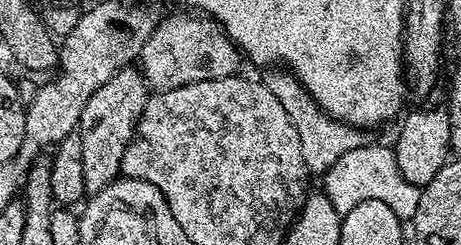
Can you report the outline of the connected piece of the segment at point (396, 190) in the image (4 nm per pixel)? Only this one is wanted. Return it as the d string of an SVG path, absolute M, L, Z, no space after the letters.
M369 144L354 148L339 157L334 165L322 174L322 192L334 204L341 215L346 215L364 200L382 200L401 220L410 220L418 212L421 187L410 184L402 172L398 172L396 151L391 145L376 146Z

